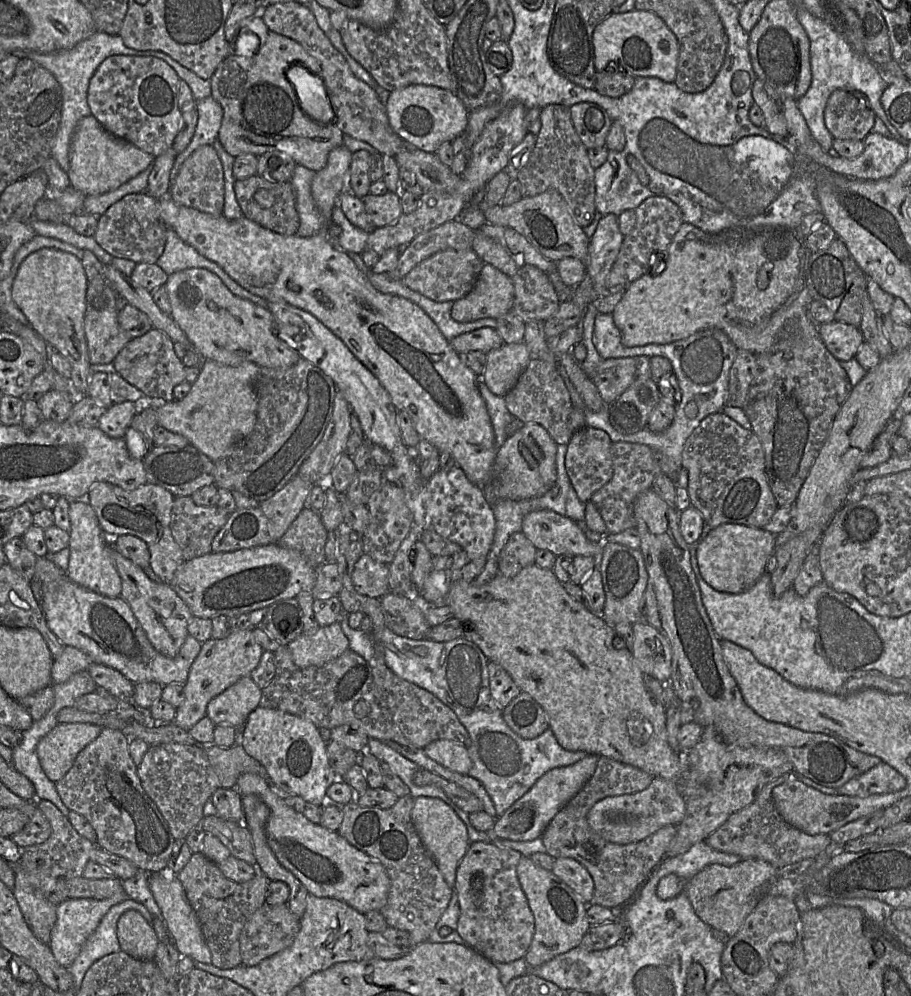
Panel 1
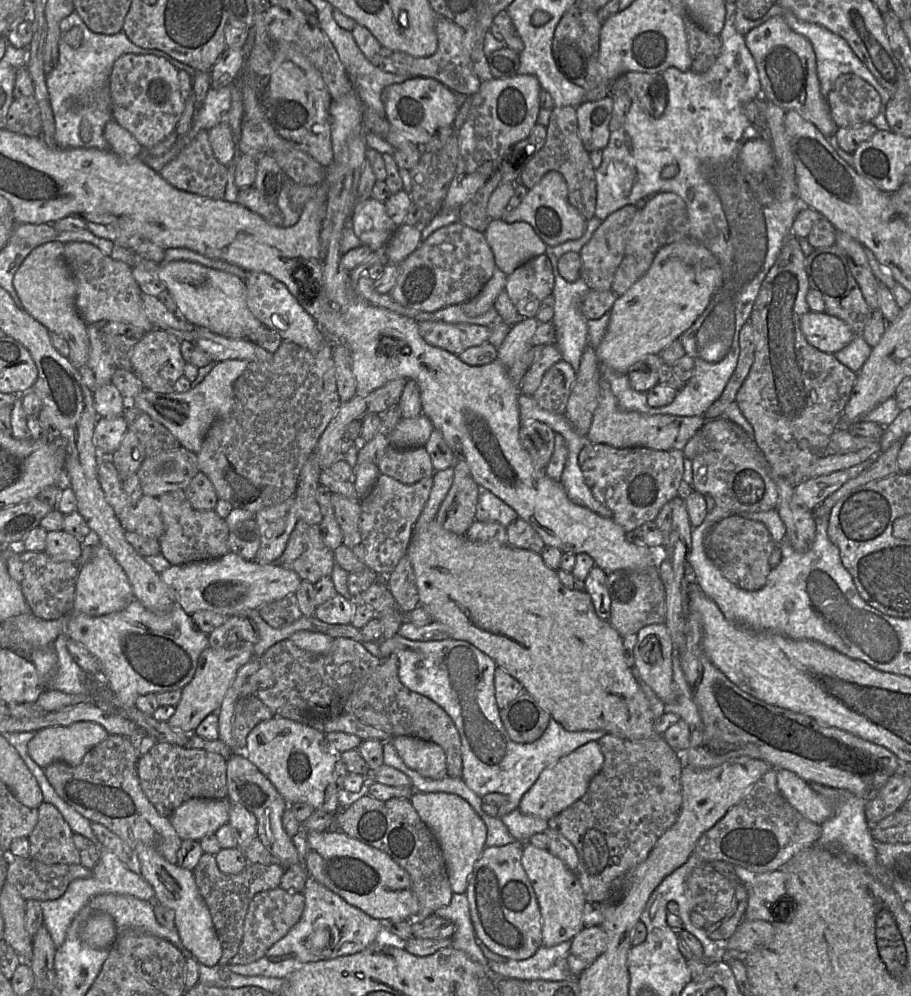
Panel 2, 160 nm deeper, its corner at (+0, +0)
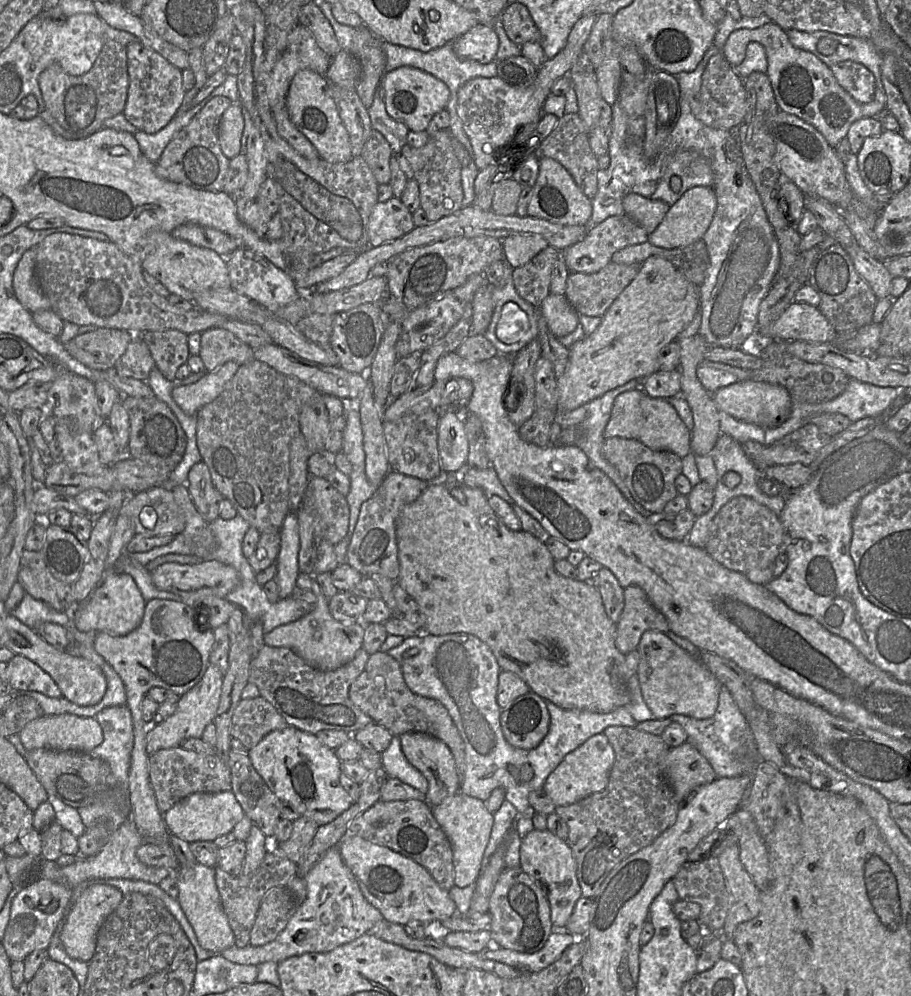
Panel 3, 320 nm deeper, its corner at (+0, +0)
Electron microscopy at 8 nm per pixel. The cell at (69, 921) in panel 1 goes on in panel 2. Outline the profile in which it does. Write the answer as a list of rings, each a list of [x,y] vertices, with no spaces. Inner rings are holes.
[[[100,847],[99,861],[91,869],[91,874],[88,878],[72,881],[59,899],[40,902],[43,925],[47,928],[56,948],[63,944],[72,921],[93,897],[102,894],[119,894],[149,901],[155,896],[153,887],[140,874],[131,871],[125,863],[106,848]]]

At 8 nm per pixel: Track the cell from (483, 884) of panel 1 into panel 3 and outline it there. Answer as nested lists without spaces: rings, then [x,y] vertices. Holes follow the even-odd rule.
[[[505,868],[500,874],[489,901],[488,913],[491,915],[489,931],[492,940],[499,947],[522,953],[539,951],[552,933],[550,906],[545,888],[521,868]]]

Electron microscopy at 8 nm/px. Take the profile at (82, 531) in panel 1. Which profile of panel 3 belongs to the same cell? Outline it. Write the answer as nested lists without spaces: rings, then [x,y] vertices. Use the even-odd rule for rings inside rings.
[[[123,572],[107,573],[89,597],[76,604],[70,611],[75,627],[82,632],[104,632],[112,636],[124,636],[141,623],[146,601],[133,578]]]

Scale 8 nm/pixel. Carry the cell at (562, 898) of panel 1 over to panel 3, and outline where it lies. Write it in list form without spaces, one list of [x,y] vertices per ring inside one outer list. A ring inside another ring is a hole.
[[[533,829],[520,844],[520,868],[546,890],[550,906],[552,932],[569,933],[565,926],[581,895],[576,876],[576,862],[567,840],[562,840],[548,830]]]

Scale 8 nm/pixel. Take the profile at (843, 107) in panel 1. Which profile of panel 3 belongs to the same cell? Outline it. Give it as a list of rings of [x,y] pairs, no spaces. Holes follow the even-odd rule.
[[[845,60],[830,67],[838,84],[857,102],[873,100],[876,83],[873,73],[864,65]]]

